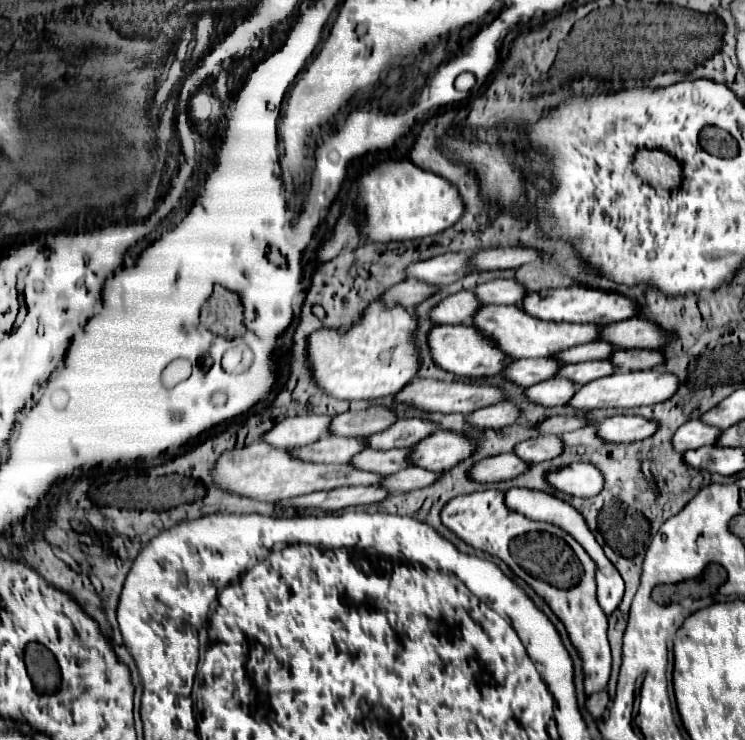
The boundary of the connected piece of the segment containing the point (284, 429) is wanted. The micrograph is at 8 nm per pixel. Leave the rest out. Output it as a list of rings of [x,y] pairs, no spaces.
[[[295,415],[279,421],[271,431],[267,431],[261,441],[275,445],[275,447],[285,447],[285,449],[295,449],[295,447],[305,447],[311,445],[327,435],[331,435],[331,415]]]

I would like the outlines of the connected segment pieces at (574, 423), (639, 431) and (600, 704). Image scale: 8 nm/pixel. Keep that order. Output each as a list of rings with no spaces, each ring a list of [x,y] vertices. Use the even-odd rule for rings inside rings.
[[[557,415],[557,417],[549,417],[539,425],[539,433],[555,433],[555,435],[563,435],[567,431],[575,431],[579,427],[583,427],[583,423],[587,423],[585,417],[575,417],[575,415]]]
[[[615,415],[599,423],[599,437],[613,443],[641,441],[655,435],[655,431],[659,431],[659,427],[655,427],[655,423],[651,423],[651,419],[645,419],[645,417]]]
[[[599,691],[587,699],[587,709],[595,719],[603,717],[603,713],[607,711],[607,705],[609,705],[609,693],[607,691]]]

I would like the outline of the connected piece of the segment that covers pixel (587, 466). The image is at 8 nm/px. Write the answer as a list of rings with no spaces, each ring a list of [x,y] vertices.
[[[573,463],[555,469],[547,475],[547,481],[555,489],[575,497],[593,497],[603,491],[603,473],[597,467],[591,467],[591,463]]]

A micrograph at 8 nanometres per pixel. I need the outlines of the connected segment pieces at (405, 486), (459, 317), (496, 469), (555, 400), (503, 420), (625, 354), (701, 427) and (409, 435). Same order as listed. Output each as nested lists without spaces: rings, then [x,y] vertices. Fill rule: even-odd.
[[[409,467],[405,471],[397,471],[395,475],[389,475],[389,479],[383,481],[383,487],[387,487],[389,491],[407,493],[413,489],[429,487],[431,483],[435,483],[435,479],[439,479],[439,475],[441,475],[441,471],[427,471],[423,467]]]
[[[459,291],[455,295],[449,295],[447,299],[443,299],[433,311],[431,317],[437,325],[445,325],[445,323],[471,323],[471,315],[475,311],[479,311],[483,303],[479,303],[479,299],[475,299],[475,295],[471,295],[471,291]]]
[[[503,453],[503,455],[495,455],[495,457],[487,457],[483,461],[479,461],[473,471],[471,477],[475,481],[509,481],[519,477],[523,471],[527,471],[527,467],[531,467],[529,463],[523,463],[515,453]]]
[[[553,377],[549,381],[541,381],[537,385],[531,385],[529,389],[525,389],[525,395],[539,405],[567,405],[567,399],[571,399],[571,395],[575,395],[575,391],[579,389],[577,383],[571,383],[569,379],[559,379]]]
[[[499,403],[499,405],[489,405],[483,407],[471,415],[467,415],[467,419],[477,425],[477,427],[507,427],[507,425],[515,425],[523,419],[523,411],[515,405],[515,403]]]
[[[619,349],[613,353],[611,363],[619,371],[635,371],[635,369],[657,369],[665,363],[665,355],[661,351],[643,351],[643,349]]]
[[[691,419],[685,425],[677,429],[673,435],[673,447],[679,453],[685,453],[689,449],[699,449],[705,445],[715,445],[715,439],[719,439],[723,431],[717,427],[707,427],[701,419]]]
[[[399,419],[395,425],[391,425],[387,431],[371,435],[367,439],[369,447],[375,449],[393,449],[393,447],[415,447],[419,439],[425,439],[427,435],[433,435],[439,431],[439,425],[431,419]]]

